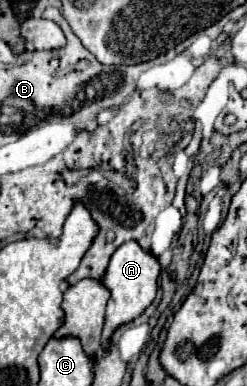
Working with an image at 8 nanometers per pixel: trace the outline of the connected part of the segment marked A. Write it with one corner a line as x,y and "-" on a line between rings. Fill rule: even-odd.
134,240
122,244
112,254
108,270
102,278
102,284
110,290
110,300
106,306
106,322
104,322
104,332
102,332
102,350
108,350
108,342
110,342
112,334
122,324
132,322
152,304
156,290
158,290
158,276
160,276
158,260
150,252
144,252

